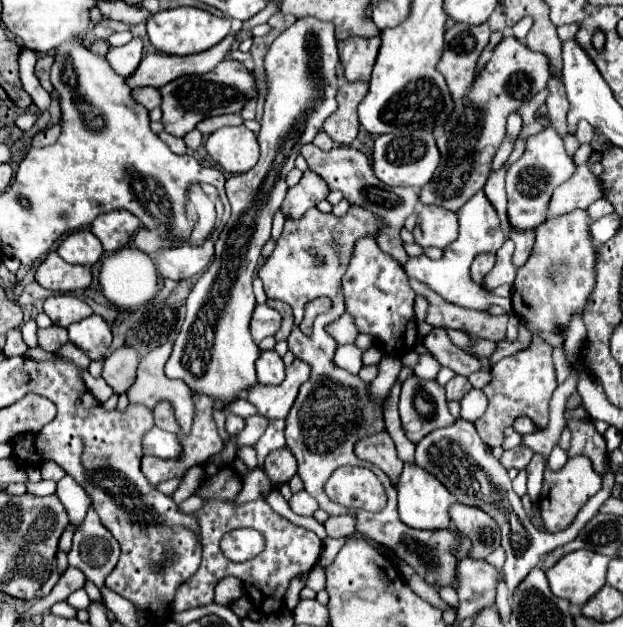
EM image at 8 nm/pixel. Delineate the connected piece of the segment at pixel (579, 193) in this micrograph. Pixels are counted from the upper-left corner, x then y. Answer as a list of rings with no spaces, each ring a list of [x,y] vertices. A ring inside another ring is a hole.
[[[593,152],[586,164],[576,168],[576,172],[572,174],[572,178],[568,178],[568,182],[560,184],[554,190],[552,202],[548,204],[548,218],[558,218],[576,208],[584,210],[594,200],[602,198],[604,190],[600,190],[598,178],[590,172],[590,165],[601,160],[602,154]]]

